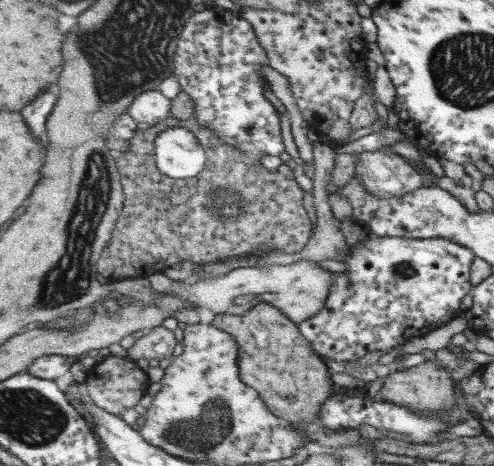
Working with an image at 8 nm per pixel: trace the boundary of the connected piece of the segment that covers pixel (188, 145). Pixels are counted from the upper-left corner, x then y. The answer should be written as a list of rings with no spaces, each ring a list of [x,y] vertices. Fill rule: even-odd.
[[[184,127],[171,128],[163,132],[156,140],[156,166],[160,172],[166,173],[174,179],[188,179],[198,176],[208,162],[208,152],[204,150],[202,142],[195,138],[196,134]]]

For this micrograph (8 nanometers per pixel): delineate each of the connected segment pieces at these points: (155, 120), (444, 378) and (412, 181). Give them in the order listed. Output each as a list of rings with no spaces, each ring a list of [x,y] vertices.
[[[160,90],[146,91],[139,96],[130,110],[130,114],[138,121],[158,126],[172,112],[172,99],[164,96]]]
[[[425,360],[424,363],[417,366],[390,372],[376,397],[398,406],[419,410],[419,412],[443,412],[443,410],[449,410],[451,406],[455,406],[454,390],[450,370],[442,369],[436,363]]]
[[[382,151],[356,154],[355,177],[379,197],[402,196],[423,186],[423,176],[398,154]]]

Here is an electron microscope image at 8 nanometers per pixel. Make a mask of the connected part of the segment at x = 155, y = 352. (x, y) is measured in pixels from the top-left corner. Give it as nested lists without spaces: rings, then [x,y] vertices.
[[[163,325],[152,328],[144,336],[137,339],[132,347],[128,348],[128,356],[134,361],[141,358],[148,360],[156,358],[157,360],[166,360],[174,358],[182,348],[182,341],[174,331],[168,330]]]

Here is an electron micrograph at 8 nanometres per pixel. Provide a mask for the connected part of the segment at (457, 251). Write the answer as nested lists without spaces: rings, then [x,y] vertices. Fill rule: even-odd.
[[[376,237],[366,239],[353,247],[347,245],[349,255],[343,260],[346,272],[334,273],[330,296],[325,307],[312,318],[300,323],[302,334],[323,360],[354,362],[368,352],[381,350],[383,354],[406,344],[415,337],[426,335],[448,323],[460,308],[460,302],[470,292],[473,284],[470,267],[475,254],[465,246],[445,238],[405,239]]]

